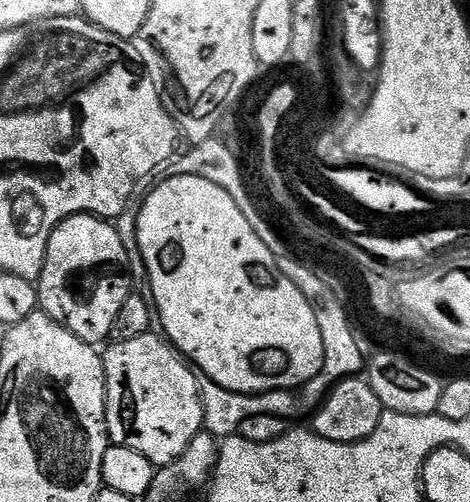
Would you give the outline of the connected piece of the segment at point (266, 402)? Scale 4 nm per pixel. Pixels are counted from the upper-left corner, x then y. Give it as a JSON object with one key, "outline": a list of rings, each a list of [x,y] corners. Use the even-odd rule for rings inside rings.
{"outline":[[[340,357],[327,358],[322,371],[318,371],[318,375],[314,375],[314,379],[310,379],[304,385],[299,385],[297,389],[279,389],[278,391],[255,393],[254,395],[242,395],[234,391],[226,391],[215,385],[205,373],[197,372],[196,382],[202,399],[205,432],[217,439],[227,439],[237,434],[240,423],[252,416],[280,416],[289,423],[295,422],[295,417],[306,416],[305,418],[307,418],[309,415],[315,414],[316,410],[323,405],[325,397],[342,380],[344,380],[344,365]]]}

